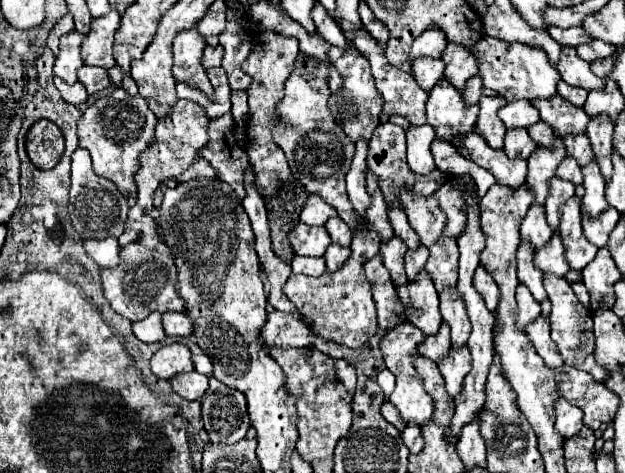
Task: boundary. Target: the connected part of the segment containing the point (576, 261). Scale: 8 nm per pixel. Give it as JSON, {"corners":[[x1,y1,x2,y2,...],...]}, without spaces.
{"corners":[[571,197,571,201,567,201,567,205,563,205,559,233,561,233,561,239,563,239,565,257,567,257,569,267,575,269,575,271,583,271,583,267,595,259,597,247,591,245,583,237,581,199,579,197]]}

